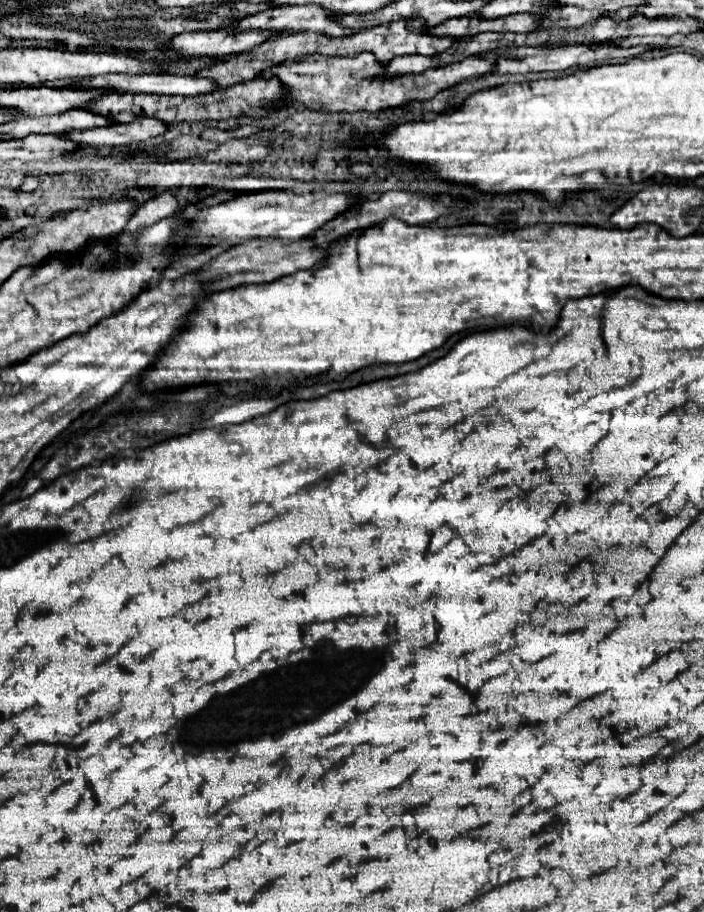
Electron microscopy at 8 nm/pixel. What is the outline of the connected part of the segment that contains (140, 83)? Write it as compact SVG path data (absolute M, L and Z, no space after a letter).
M113 73L85 81L83 87L119 89L129 93L167 93L167 95L199 95L217 89L215 81L191 75L125 75Z

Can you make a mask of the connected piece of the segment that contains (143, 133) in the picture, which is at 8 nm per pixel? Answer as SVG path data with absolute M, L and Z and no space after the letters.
M141 117L139 121L131 121L131 123L115 123L111 127L67 133L67 137L79 143L81 147L87 147L87 145L91 147L103 147L103 145L127 147L127 145L135 145L147 139L155 139L163 135L165 131L167 131L167 125L163 121Z

